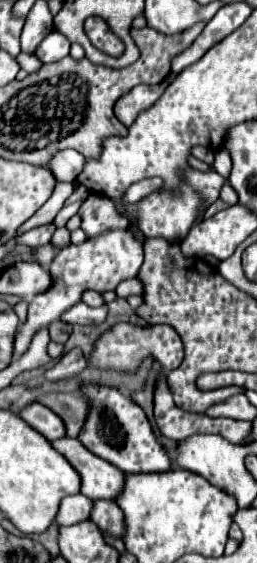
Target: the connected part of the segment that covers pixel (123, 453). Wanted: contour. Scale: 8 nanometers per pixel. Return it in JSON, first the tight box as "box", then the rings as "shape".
{"box":[79,386,173,474],"shape":[[[87,386],[83,388],[83,394],[91,402],[91,412],[79,440],[91,452],[115,464],[125,474],[161,474],[173,470],[173,460],[169,458],[169,452],[153,436],[153,428],[145,412],[137,404],[125,398],[119,390],[103,386]]]}

